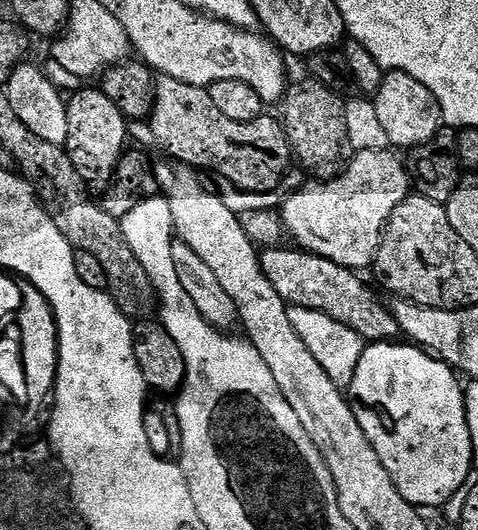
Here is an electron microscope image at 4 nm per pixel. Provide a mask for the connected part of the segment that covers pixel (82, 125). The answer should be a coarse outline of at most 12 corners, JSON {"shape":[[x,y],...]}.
{"shape":[[99,89],[68,104],[68,142],[85,183],[107,184],[129,120]]}

